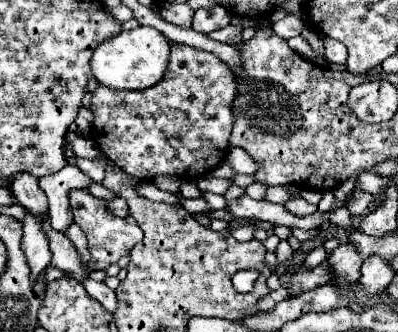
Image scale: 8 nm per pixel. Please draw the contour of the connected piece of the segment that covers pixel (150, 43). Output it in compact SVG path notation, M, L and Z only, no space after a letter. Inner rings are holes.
M139 26L135 30L121 30L117 36L111 36L97 44L93 58L91 58L91 70L97 82L111 90L145 90L153 84L157 84L165 70L169 60L169 42L167 38L149 26Z

